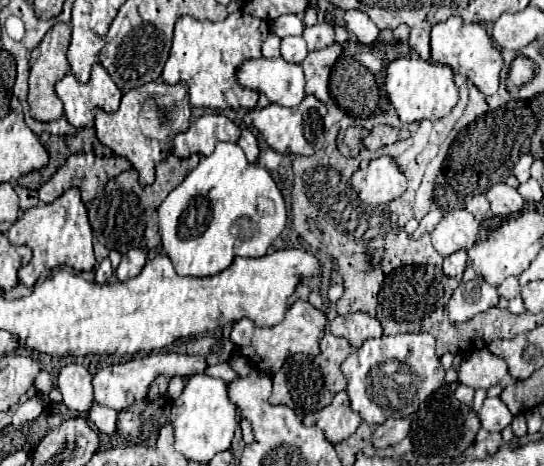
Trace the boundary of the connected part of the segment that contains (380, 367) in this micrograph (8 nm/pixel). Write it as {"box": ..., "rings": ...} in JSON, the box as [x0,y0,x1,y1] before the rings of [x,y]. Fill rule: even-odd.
{"box":[342,333,444,425],"rings":[[[430,333],[382,335],[368,339],[360,349],[348,355],[342,363],[342,373],[348,381],[348,397],[352,411],[370,425],[382,425],[386,419],[404,419],[412,415],[418,405],[444,383],[444,367],[434,351],[434,337]]]}

